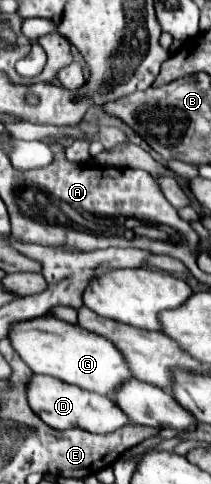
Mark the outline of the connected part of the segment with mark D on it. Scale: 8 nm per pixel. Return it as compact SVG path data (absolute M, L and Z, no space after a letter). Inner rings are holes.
M34 374L26 384L26 394L28 394L28 404L36 412L36 416L40 416L46 424L50 424L52 428L58 428L58 430L84 428L88 432L106 434L106 432L118 430L120 426L130 422L126 418L126 414L114 404L112 398L94 394L94 392L86 392L78 386L66 384L62 380L54 380L50 376Z

